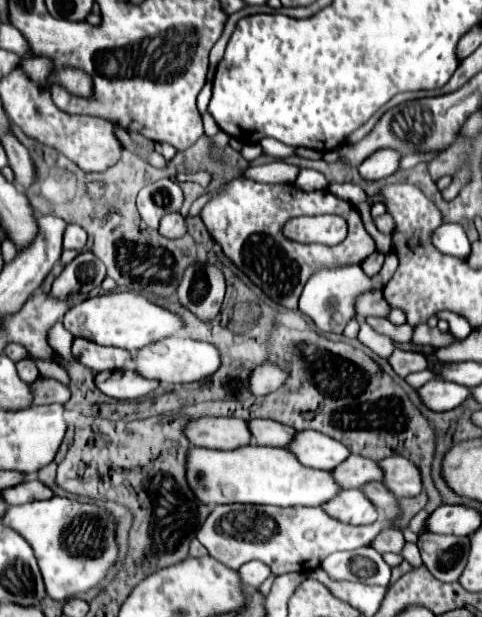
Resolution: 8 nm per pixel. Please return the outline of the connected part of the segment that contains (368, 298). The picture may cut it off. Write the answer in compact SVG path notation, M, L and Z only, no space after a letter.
M366 290L364 294L360 294L360 298L356 298L356 314L360 318L366 316L386 316L390 310L388 302L382 296L382 290Z

